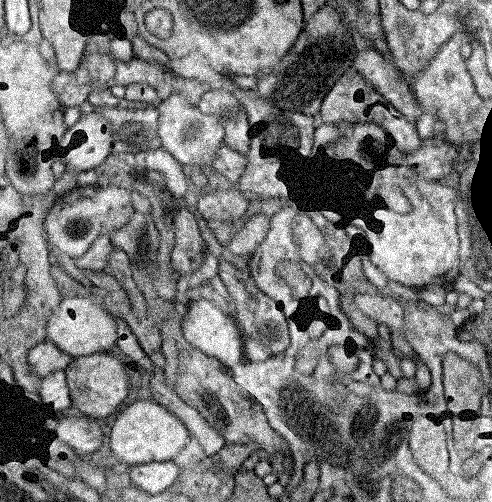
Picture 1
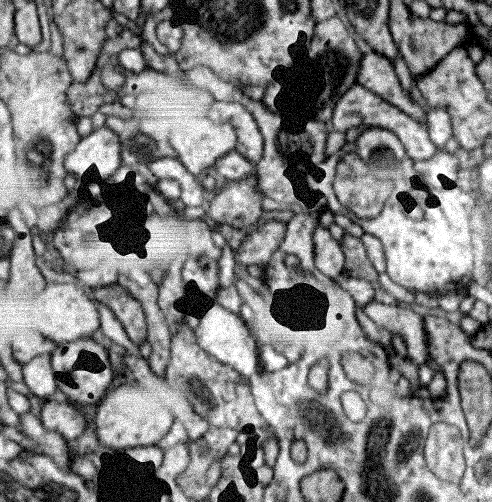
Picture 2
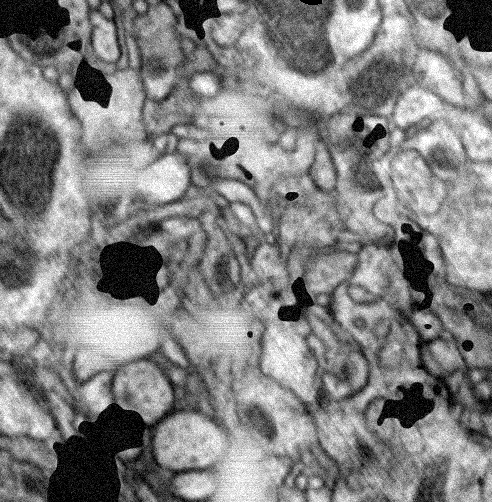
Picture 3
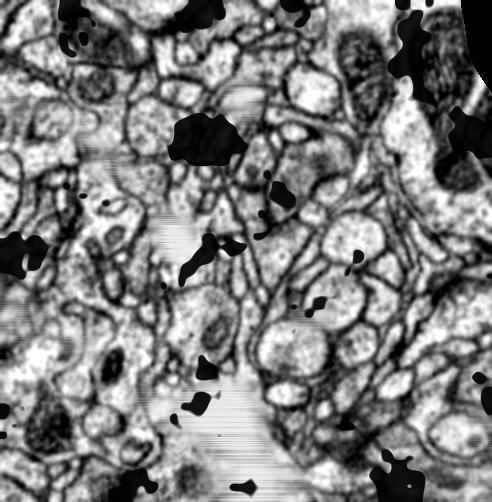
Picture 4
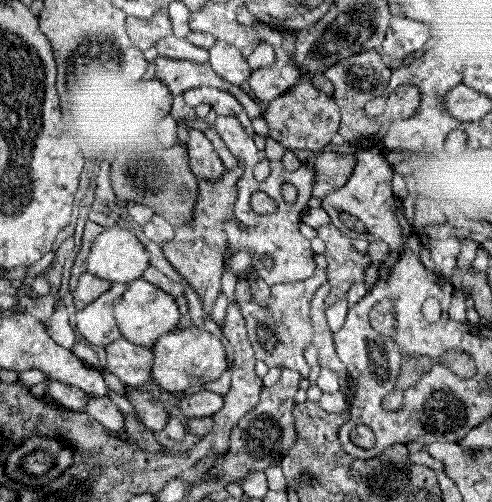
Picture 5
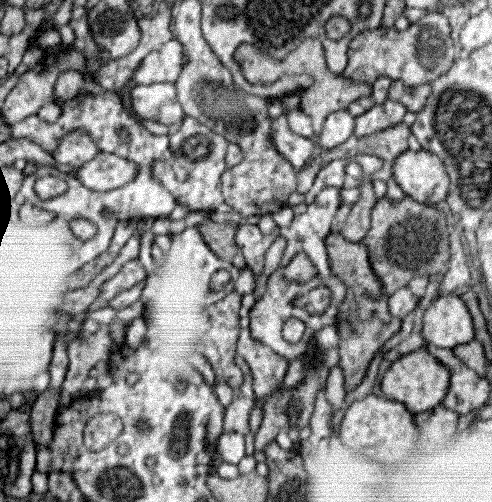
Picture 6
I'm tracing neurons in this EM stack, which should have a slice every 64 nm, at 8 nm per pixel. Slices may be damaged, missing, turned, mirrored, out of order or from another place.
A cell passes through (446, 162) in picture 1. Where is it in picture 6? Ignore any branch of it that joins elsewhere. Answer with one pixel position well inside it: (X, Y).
(107, 173)

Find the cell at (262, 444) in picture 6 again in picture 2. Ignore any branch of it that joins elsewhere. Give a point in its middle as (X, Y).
(224, 399)

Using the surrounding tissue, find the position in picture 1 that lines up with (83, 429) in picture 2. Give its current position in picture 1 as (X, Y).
(97, 444)

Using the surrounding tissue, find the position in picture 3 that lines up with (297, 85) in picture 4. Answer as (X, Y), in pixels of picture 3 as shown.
(174, 178)

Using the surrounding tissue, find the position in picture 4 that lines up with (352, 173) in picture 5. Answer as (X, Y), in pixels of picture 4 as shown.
(114, 184)

